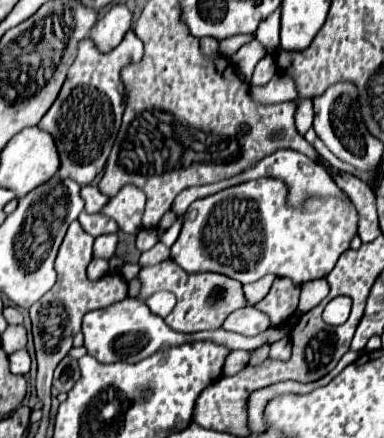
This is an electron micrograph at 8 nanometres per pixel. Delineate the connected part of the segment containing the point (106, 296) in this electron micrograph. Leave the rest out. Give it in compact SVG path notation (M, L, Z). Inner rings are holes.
M77 221L69 225L69 231L61 243L59 255L55 259L55 271L57 271L57 283L51 291L45 293L43 299L39 299L31 309L31 323L33 323L33 341L35 341L35 355L37 355L37 395L43 401L43 411L47 415L47 409L51 407L51 381L53 371L59 365L63 357L73 347L73 337L81 331L83 315L93 309L109 307L117 301L123 301L127 297L127 283L117 273L107 273L105 277L97 281L89 281L85 269L91 261L91 247L93 237L87 235Z

